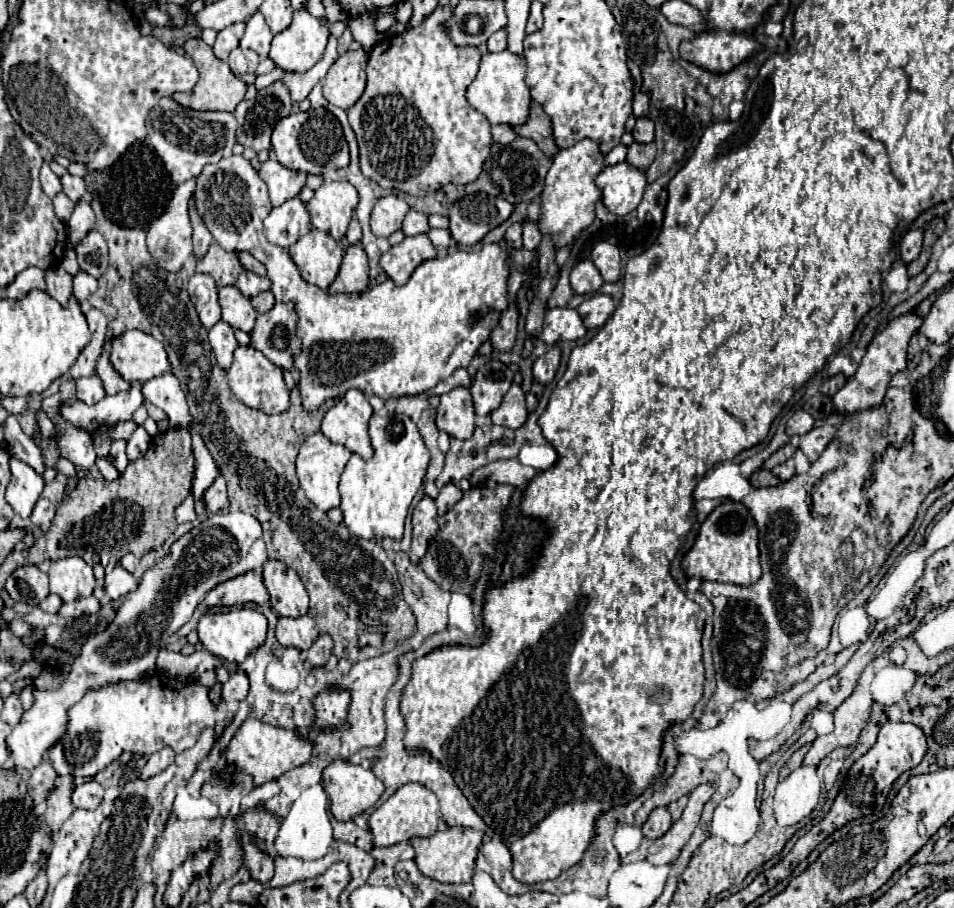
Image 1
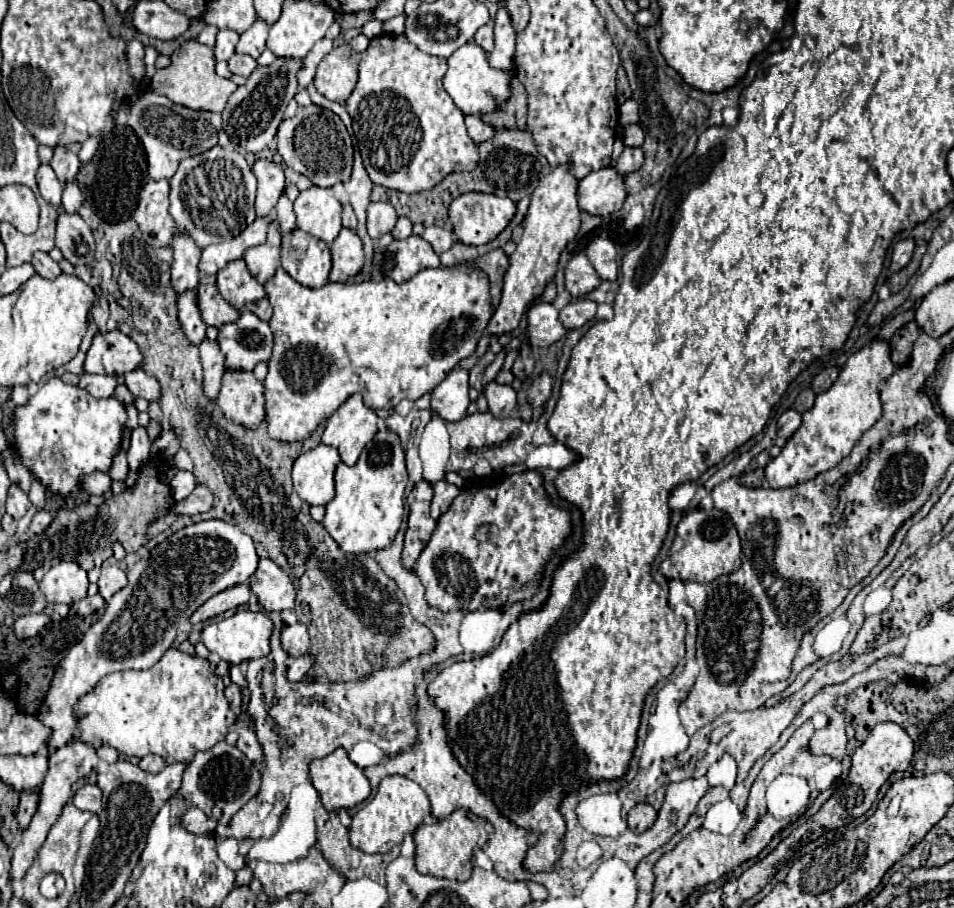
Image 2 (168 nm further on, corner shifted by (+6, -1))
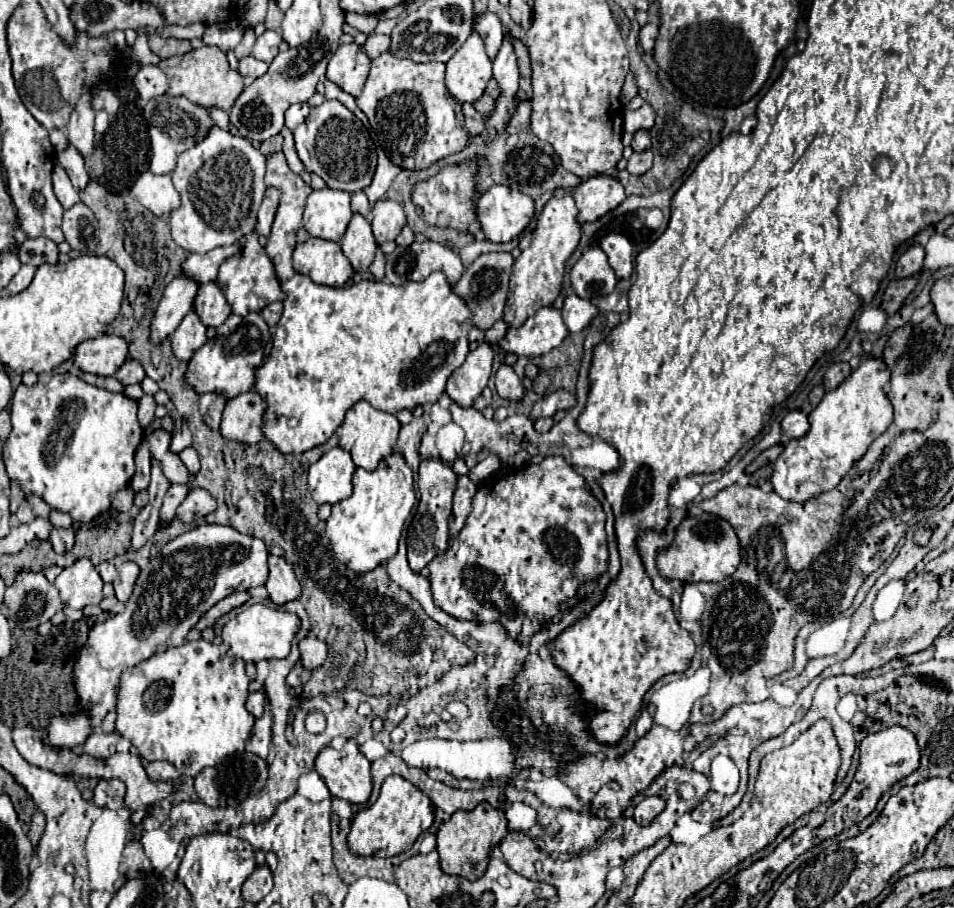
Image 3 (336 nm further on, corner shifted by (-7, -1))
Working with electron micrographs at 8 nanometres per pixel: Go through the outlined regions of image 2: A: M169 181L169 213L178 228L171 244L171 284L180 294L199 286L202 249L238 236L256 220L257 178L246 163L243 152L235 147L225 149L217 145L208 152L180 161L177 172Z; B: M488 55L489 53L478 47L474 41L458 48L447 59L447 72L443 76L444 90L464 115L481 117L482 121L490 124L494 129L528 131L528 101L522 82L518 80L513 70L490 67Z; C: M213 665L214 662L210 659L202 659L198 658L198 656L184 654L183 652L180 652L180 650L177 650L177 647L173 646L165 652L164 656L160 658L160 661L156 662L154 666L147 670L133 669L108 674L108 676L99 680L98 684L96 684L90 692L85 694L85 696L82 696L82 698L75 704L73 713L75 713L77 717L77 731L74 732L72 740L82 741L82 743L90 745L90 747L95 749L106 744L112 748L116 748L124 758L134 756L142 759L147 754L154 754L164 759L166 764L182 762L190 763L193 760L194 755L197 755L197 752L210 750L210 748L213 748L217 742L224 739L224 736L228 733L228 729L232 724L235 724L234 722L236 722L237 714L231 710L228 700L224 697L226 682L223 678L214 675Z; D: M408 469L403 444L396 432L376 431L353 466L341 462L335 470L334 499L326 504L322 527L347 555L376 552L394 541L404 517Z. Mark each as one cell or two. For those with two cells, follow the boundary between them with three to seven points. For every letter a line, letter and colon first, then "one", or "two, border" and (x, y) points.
A: two, border (178, 233), (188, 234), (202, 248)
B: two, border (514, 74), (510, 81), (509, 96), (495, 111), (487, 112), (481, 117)
C: one
D: one

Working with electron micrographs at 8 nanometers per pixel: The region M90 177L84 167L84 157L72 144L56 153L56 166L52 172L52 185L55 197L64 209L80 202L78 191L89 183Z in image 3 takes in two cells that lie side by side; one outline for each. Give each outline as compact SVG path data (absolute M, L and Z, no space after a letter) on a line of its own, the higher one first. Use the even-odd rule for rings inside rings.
M67 143L65 150L56 153L56 165L67 172L75 189L80 190L89 183L90 177L84 167L84 157L72 144Z
M56 165L53 169L52 185L55 197L64 209L71 208L80 202L79 190L73 187L71 179L61 166Z

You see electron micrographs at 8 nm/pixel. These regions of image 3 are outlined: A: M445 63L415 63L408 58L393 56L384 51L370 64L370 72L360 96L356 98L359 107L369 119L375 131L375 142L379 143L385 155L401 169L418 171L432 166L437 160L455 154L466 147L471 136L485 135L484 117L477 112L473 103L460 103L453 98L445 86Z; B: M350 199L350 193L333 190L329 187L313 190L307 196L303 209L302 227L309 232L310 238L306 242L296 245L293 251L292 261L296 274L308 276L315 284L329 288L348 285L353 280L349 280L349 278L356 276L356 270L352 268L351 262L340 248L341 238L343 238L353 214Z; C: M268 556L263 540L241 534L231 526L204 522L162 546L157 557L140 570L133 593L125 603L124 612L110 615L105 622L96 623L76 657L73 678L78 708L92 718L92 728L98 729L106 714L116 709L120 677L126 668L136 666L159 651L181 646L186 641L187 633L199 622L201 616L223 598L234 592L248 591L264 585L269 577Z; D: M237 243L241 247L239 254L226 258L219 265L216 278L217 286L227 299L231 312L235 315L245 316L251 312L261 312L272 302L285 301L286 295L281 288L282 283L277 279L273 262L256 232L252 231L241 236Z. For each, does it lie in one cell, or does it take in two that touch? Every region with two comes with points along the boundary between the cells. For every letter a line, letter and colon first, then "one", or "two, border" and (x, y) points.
A: two, border (462, 103), (460, 110), (463, 117), (463, 125), (469, 137)
B: two, border (310, 237), (323, 237), (339, 243)
C: one
D: one

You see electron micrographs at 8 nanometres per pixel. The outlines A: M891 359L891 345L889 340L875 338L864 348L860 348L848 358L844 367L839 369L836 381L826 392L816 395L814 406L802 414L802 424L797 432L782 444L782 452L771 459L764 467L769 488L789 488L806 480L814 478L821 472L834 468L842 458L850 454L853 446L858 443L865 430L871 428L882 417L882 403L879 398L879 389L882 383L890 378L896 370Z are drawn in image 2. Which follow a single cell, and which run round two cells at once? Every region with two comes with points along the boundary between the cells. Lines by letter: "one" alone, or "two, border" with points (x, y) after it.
A: one

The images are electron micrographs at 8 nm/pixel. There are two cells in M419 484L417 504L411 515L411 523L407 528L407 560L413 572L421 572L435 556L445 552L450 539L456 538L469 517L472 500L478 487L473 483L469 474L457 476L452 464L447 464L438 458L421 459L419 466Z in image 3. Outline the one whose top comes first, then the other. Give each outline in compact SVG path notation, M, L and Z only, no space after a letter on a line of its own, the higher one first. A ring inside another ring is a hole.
M440 457L421 459L418 470L417 504L413 509L406 537L409 568L417 573L449 547L448 519L452 515L453 497L458 482L458 476L453 472L452 464L443 462Z
M469 474L458 477L453 497L452 515L448 519L448 534L450 539L456 538L469 517L472 509L472 500L478 487L473 483Z

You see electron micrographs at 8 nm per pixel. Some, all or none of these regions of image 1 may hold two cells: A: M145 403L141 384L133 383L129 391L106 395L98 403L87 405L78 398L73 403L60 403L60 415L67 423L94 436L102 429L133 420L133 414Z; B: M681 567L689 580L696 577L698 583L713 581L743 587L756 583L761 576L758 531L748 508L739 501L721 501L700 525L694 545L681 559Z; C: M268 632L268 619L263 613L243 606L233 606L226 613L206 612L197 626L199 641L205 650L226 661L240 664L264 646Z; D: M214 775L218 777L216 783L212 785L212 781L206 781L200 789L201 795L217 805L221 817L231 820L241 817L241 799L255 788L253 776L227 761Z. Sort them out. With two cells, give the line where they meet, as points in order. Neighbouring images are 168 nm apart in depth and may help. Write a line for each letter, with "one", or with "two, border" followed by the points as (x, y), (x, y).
A: one
B: one
C: one
D: one

